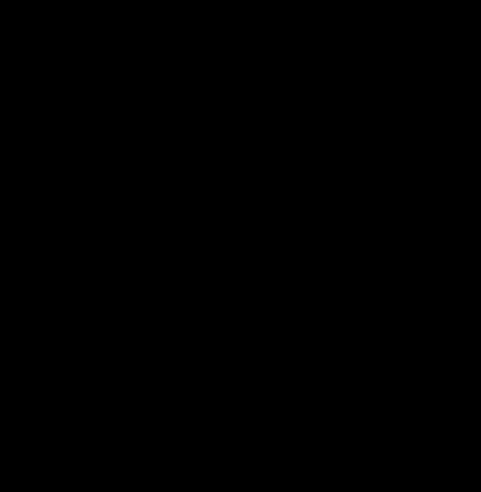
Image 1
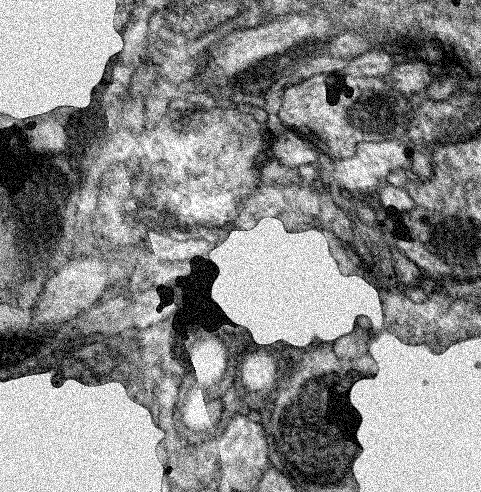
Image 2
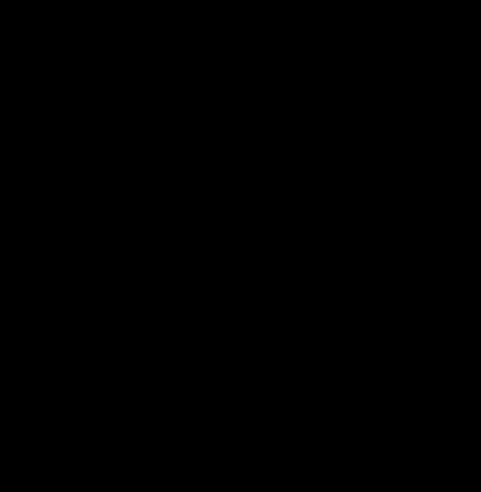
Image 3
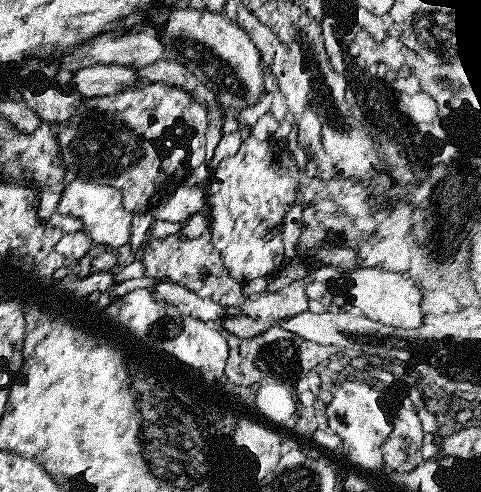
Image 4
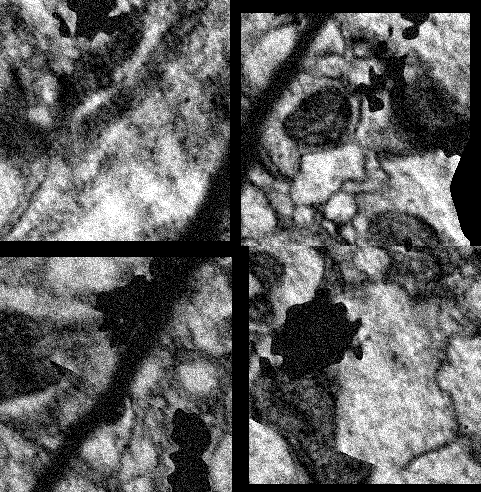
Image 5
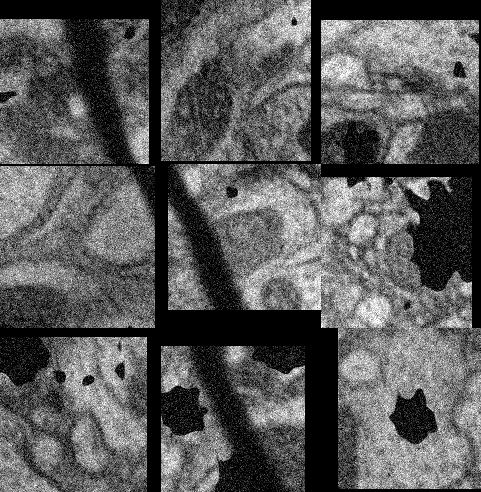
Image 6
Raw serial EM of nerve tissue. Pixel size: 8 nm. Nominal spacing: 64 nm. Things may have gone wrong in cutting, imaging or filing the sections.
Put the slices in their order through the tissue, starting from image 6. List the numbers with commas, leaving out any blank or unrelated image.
6, 5, 4, 2

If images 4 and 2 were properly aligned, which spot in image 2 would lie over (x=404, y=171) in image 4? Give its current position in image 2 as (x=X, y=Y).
(x=87, y=159)

